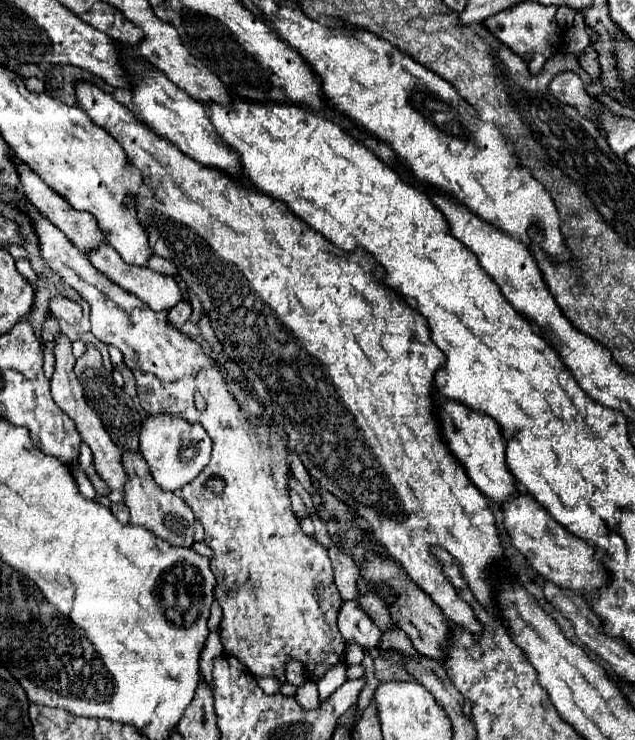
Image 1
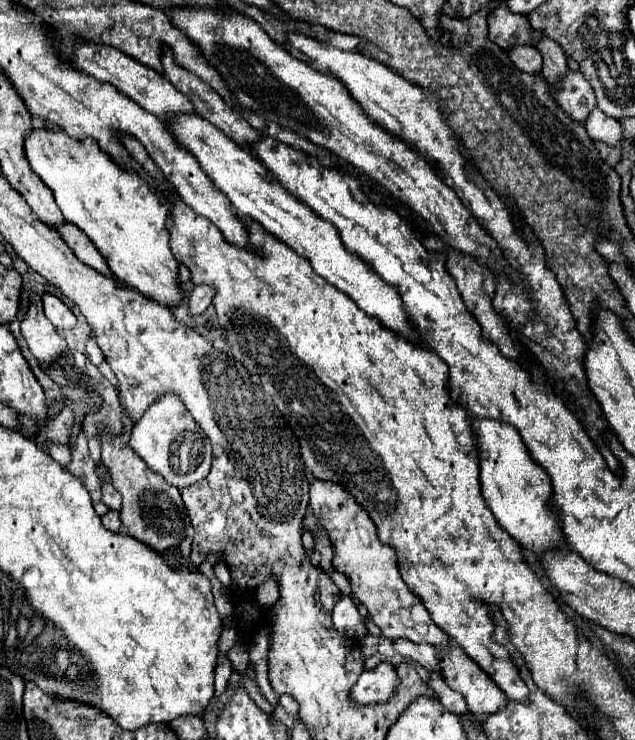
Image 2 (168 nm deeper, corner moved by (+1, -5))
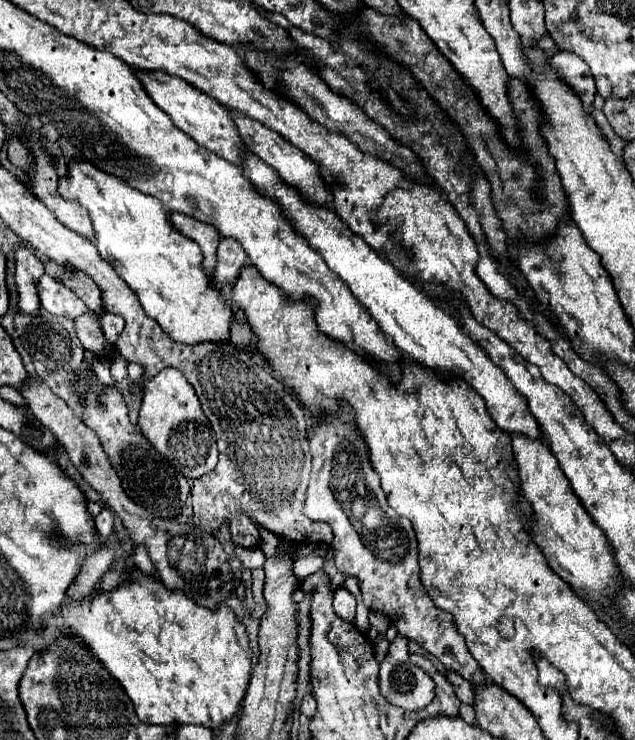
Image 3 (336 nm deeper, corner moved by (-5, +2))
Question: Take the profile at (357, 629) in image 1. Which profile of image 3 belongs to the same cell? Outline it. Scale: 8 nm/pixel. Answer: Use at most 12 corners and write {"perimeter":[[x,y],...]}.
{"perimeter":[[344,587],[334,591],[334,613],[354,623],[356,599]]}

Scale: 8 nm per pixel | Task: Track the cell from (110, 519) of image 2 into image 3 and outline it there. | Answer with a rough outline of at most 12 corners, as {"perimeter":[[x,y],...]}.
{"perimeter":[[102,509],[96,515],[96,531],[108,539],[114,531],[114,513]]}

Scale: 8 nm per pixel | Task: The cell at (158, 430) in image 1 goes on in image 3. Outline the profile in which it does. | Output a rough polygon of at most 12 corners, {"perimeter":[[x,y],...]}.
{"perimeter":[[178,369],[142,389],[138,425],[188,479],[218,463],[200,401]]}

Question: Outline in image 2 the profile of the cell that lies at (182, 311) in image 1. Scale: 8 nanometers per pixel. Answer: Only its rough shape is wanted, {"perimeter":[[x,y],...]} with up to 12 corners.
{"perimeter":[[196,286],[188,298],[188,314],[202,314],[214,298],[210,286]]}

